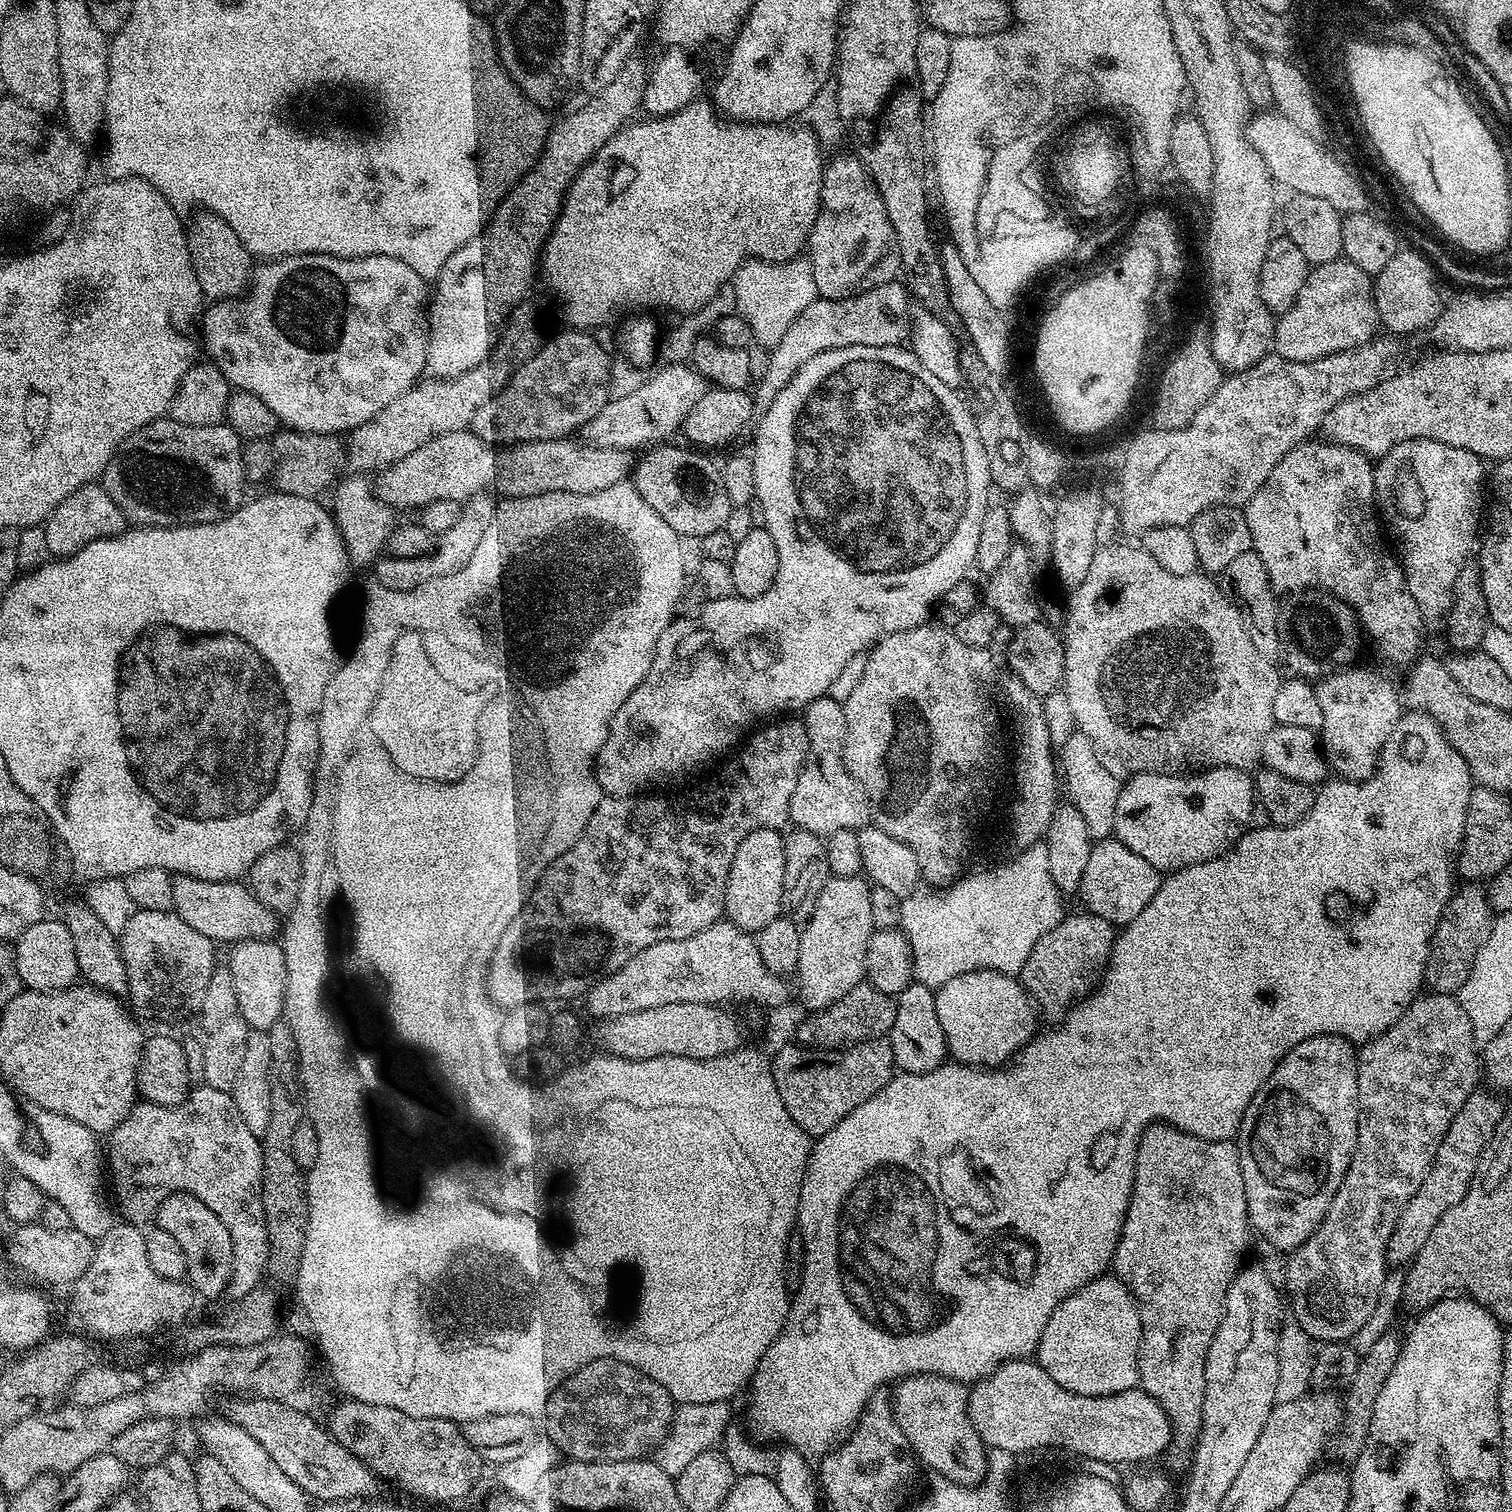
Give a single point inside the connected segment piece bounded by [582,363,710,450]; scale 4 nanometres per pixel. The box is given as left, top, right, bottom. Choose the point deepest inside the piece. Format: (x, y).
(652, 413)

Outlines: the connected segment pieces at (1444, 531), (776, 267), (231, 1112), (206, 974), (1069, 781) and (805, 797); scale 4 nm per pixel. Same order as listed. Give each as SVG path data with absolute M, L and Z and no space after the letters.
M1407 440L1398 446L1394 446L1385 454L1379 457L1378 463L1375 465L1376 473L1376 503L1378 505L1379 515L1382 517L1383 523L1392 531L1392 536L1396 539L1396 544L1400 547L1398 551L1398 559L1404 569L1404 577L1408 583L1410 594L1414 598L1414 602L1420 607L1421 613L1425 617L1440 616L1447 617L1450 606L1452 605L1452 591L1454 590L1454 582L1458 582L1458 574L1462 574L1462 566L1470 563L1471 554L1478 544L1478 532L1476 536L1476 527L1481 527L1482 512L1480 516L1480 483L1485 483L1486 468L1482 463L1481 457L1474 455L1470 450L1459 448L1458 446L1446 446L1442 442L1434 442L1433 440Z
M749 258L736 271L730 283L737 291L739 311L750 322L752 339L764 350L771 350L782 342L794 318L818 299L814 274L807 259L797 258L787 262L773 262L763 258Z
M196 1086L189 1091L186 1099L178 1106L167 1108L166 1106L158 1106L157 1104L149 1104L147 1102L137 1102L133 1104L130 1114L126 1114L126 1118L121 1122L112 1133L110 1133L112 1145L109 1146L108 1152L106 1148L106 1160L112 1163L112 1176L110 1172L110 1188L114 1193L115 1203L118 1205L120 1212L125 1221L137 1226L144 1226L155 1217L158 1209L163 1205L164 1200L171 1196L173 1192L185 1192L194 1198L198 1198L206 1206L210 1206L210 1210L214 1210L214 1214L218 1214L218 1222L222 1222L222 1226L226 1226L226 1230L230 1230L230 1242L232 1243L232 1269L230 1270L230 1278L226 1289L227 1295L233 1301L240 1300L246 1294L250 1294L250 1290L261 1287L262 1281L265 1279L268 1271L268 1239L266 1238L266 1214L262 1206L262 1178L264 1177L264 1149L262 1147L261 1137L250 1134L250 1130L246 1126L246 1122L242 1119L242 1114L238 1114L238 1106L234 1106L234 1098L231 1092L223 1092L222 1090L214 1090L207 1086Z
M139 909L126 922L126 930L118 934L122 962L126 962L126 978L128 979L127 995L144 1012L153 1012L156 1016L188 1016L199 1013L202 998L206 998L206 986L210 986L210 974L218 966L214 941L206 938L206 934L198 934L194 926L186 926L175 911Z
M1080 731L1073 732L1070 738L1066 738L1066 742L1059 749L1058 764L1062 769L1062 784L1068 787L1071 803L1075 804L1076 809L1087 820L1088 832L1091 833L1093 839L1107 839L1114 831L1114 810L1118 810L1118 794L1122 787L1121 777L1110 774L1110 770L1106 770L1106 766L1102 766L1102 762L1098 762L1098 754L1094 754L1094 742L1090 738L1086 738L1086 734Z
M830 694L820 696L803 709L802 719L808 735L808 757L800 771L794 798L790 798L790 820L796 828L804 828L815 836L827 838L838 830L861 829L870 820L868 796L844 765L846 714L841 701Z

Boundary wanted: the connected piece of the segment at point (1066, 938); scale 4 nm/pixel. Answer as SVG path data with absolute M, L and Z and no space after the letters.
M1080 910L1077 916L1065 915L1054 930L1046 930L1046 934L1034 942L1034 950L1030 950L1030 958L1026 958L1018 974L1028 999L1037 1009L1045 1008L1048 1012L1071 1008L1097 987L1112 957L1112 943L1117 935L1117 929L1106 922L1106 918L1098 918L1093 912Z

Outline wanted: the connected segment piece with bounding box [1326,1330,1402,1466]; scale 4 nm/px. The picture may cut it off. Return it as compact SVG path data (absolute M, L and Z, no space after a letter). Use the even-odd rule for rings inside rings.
M1392 1330L1386 1331L1374 1342L1372 1348L1360 1356L1358 1370L1355 1371L1354 1378L1343 1393L1344 1416L1340 1419L1339 1428L1326 1445L1327 1451L1329 1453L1332 1451L1332 1456L1336 1459L1333 1461L1339 1462L1341 1465L1351 1466L1355 1464L1358 1454L1362 1454L1362 1450L1366 1446L1366 1438L1370 1434L1370 1422L1374 1414L1374 1402L1400 1357L1402 1340L1394 1332Z

